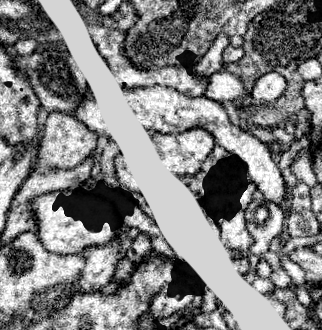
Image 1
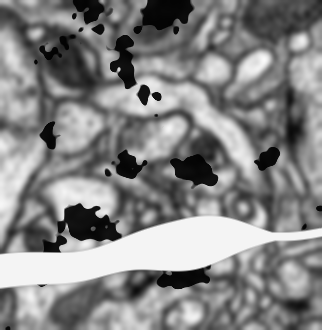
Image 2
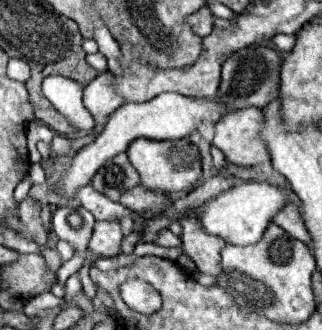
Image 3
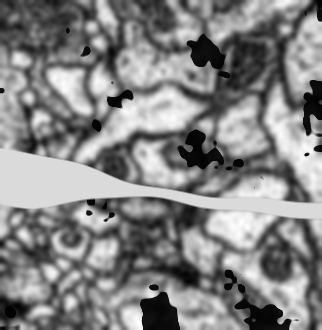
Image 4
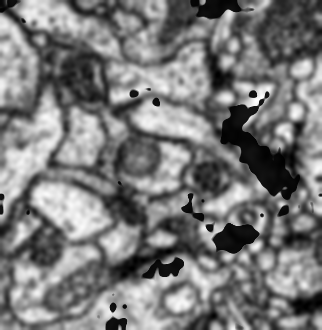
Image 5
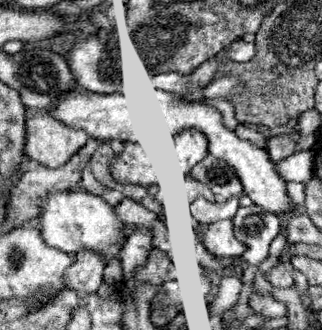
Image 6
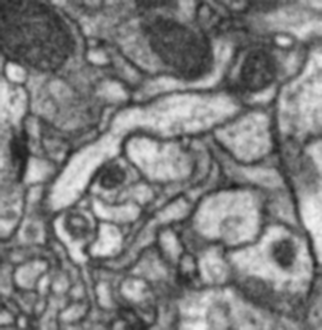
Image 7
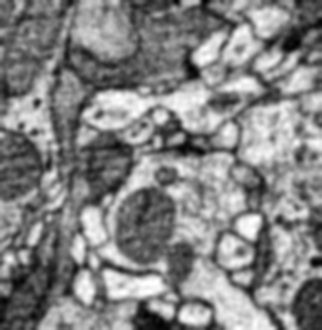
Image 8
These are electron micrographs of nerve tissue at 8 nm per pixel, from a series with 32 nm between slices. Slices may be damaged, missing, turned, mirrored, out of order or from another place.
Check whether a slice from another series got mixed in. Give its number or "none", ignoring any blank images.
8

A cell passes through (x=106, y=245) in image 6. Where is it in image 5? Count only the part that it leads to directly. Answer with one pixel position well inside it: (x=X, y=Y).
(x=79, y=215)

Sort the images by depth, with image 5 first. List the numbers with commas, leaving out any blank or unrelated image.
5, 4, 3, 2, 1, 7, 6

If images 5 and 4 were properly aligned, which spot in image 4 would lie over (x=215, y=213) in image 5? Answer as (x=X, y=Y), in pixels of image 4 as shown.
(x=103, y=228)

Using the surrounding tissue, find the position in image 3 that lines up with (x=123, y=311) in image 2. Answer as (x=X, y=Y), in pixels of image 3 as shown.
(x=200, y=299)

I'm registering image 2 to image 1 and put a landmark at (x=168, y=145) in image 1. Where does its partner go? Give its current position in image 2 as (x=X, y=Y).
(x=148, y=130)

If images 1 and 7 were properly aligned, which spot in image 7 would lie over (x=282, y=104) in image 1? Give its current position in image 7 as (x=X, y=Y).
(x=51, y=110)

